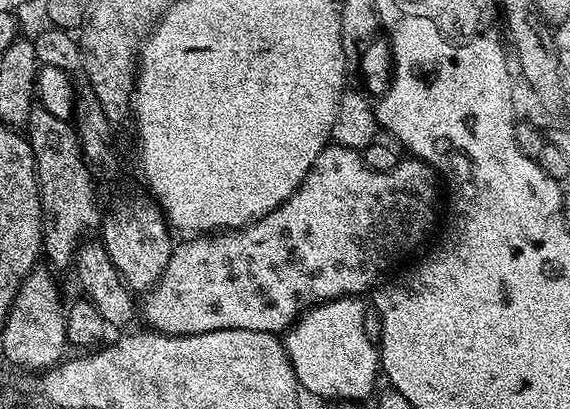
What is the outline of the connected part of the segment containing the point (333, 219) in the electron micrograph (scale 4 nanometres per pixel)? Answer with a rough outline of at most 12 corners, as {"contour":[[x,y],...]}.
{"contour":[[330,143],[283,203],[178,243],[166,336],[281,334],[425,240],[438,173]]}

